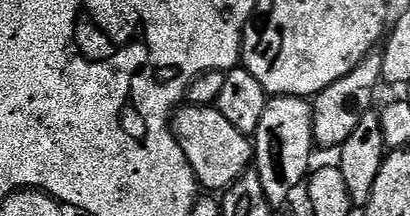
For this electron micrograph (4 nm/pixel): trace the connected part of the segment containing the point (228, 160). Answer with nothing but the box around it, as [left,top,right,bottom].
[172,105,254,191]

